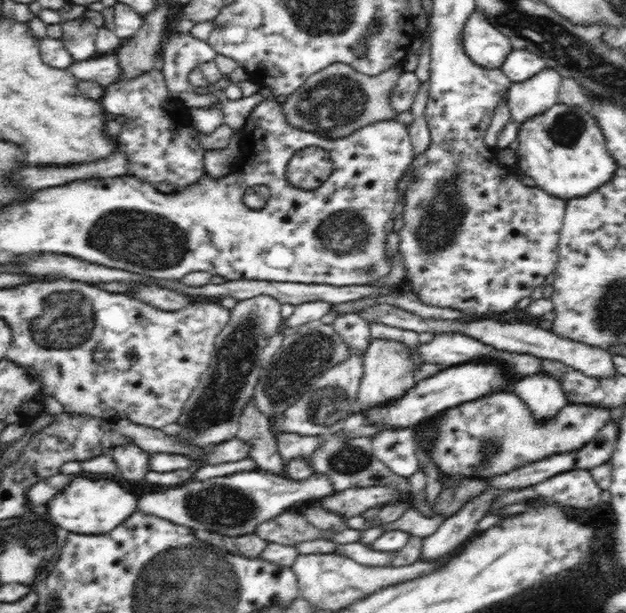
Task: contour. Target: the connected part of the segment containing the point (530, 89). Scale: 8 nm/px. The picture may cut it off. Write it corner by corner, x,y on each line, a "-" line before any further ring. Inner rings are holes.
553,68
542,69
537,75
512,83
508,89
511,118
519,127
527,118
543,115
547,109
558,104
561,74

